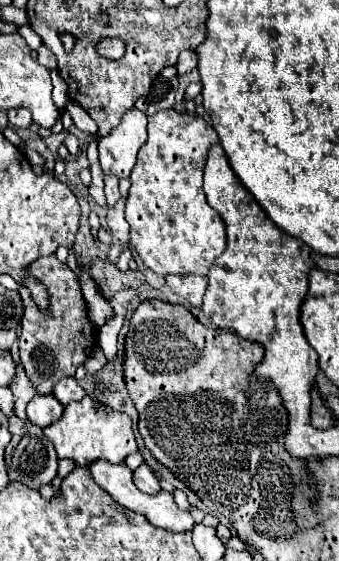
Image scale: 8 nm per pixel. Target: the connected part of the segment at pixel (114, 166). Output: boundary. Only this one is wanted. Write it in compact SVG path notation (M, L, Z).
M131 108L105 138L99 138L99 160L105 174L127 178L137 162L139 148L147 142L147 116Z

